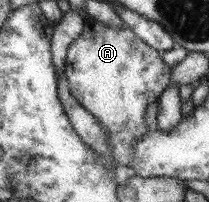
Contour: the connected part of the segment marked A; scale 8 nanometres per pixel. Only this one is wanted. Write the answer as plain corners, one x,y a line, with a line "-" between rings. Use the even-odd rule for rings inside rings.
89,16
85,18
81,36
74,40
67,51
64,76
69,85
69,92
108,131
108,145
113,158
120,165
130,166
131,144
134,140
139,140
142,133
150,131
146,121
146,109
150,104
157,102
160,93
171,83
171,67
164,63
163,53
151,48
130,28
124,27
121,30
110,28

